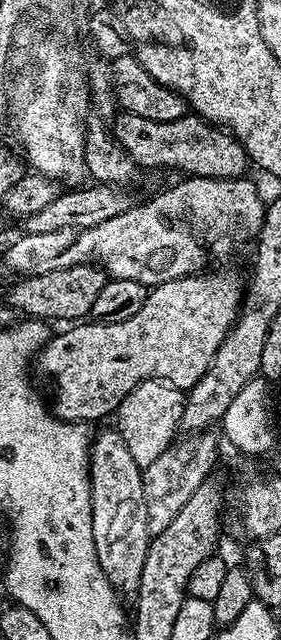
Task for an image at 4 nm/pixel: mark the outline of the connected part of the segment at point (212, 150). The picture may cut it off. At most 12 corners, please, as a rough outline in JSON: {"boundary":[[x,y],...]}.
{"boundary":[[191,112],[117,115],[110,131],[137,167],[243,178],[238,139]]}

